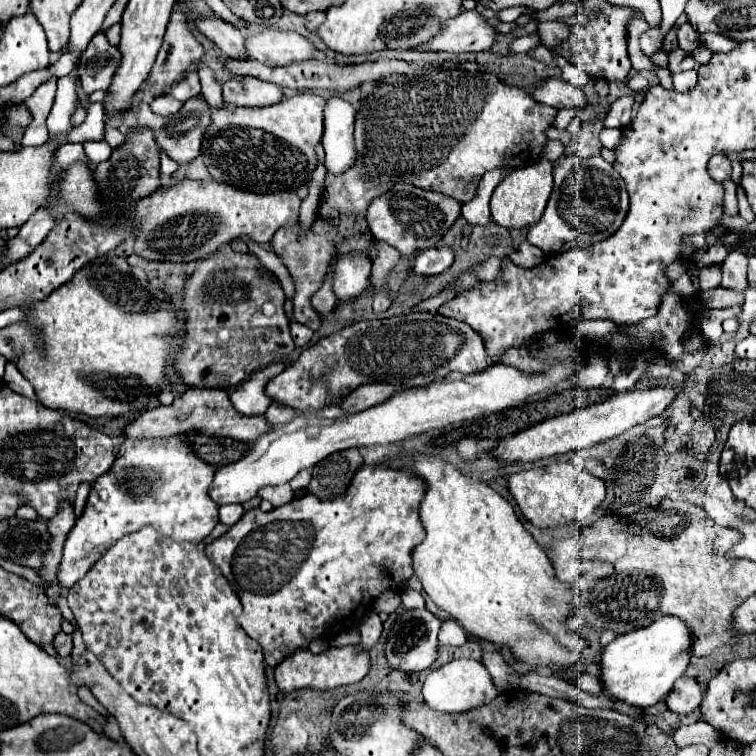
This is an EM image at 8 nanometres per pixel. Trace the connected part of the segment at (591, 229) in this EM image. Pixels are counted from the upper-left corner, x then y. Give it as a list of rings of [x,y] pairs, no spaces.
[[[603,157],[559,159],[553,175],[555,185],[545,213],[537,223],[529,227],[527,233],[527,241],[531,245],[539,247],[545,253],[559,253],[561,245],[567,241],[581,239],[583,243],[597,243],[611,237],[621,227],[629,209],[625,181]]]

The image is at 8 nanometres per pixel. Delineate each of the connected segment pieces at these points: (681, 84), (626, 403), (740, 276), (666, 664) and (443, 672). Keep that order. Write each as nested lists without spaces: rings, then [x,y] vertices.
[[[695,69],[691,71],[683,71],[683,73],[673,73],[673,85],[675,85],[675,91],[681,91],[681,93],[687,93],[689,89],[693,89],[697,85],[698,74]]]
[[[657,385],[657,387],[649,387],[649,389],[633,389],[633,391],[617,393],[609,399],[587,405],[583,409],[545,419],[545,421],[541,421],[525,431],[519,431],[517,435],[513,435],[509,439],[503,439],[493,449],[493,455],[503,459],[505,463],[537,461],[537,459],[551,457],[557,453],[593,447],[595,443],[601,443],[601,441],[607,441],[607,439],[621,435],[623,431],[635,427],[637,423],[645,423],[647,419],[661,415],[677,395],[679,395],[679,387],[671,387],[671,385]]]
[[[731,249],[723,261],[723,287],[733,287],[737,291],[747,289],[747,257],[739,249]]]
[[[659,617],[647,627],[617,635],[617,639],[603,649],[599,659],[603,695],[637,709],[653,707],[667,697],[673,683],[685,673],[685,667],[689,665],[689,645],[691,631],[677,617]]]
[[[453,659],[451,663],[431,671],[423,683],[423,699],[435,711],[467,711],[497,697],[497,689],[485,665],[475,659]]]

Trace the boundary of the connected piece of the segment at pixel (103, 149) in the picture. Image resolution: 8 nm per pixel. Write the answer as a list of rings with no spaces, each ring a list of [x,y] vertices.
[[[104,139],[101,141],[84,142],[83,147],[85,153],[87,153],[87,157],[89,157],[89,161],[91,161],[93,165],[105,161],[105,159],[107,159],[107,157],[112,153],[111,147],[109,147]]]

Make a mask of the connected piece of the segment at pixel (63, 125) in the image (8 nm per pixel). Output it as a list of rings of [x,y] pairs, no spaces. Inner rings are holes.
[[[65,75],[59,77],[57,81],[57,95],[51,107],[51,113],[47,117],[47,129],[49,129],[49,141],[57,141],[57,137],[67,135],[73,125],[71,125],[71,115],[75,113],[79,105],[77,97],[77,77],[75,75]]]

